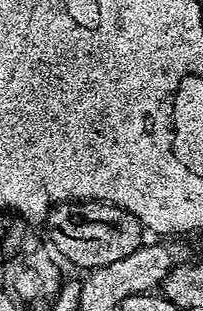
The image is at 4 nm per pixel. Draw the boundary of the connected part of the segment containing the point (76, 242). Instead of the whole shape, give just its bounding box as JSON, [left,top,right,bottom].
[45,202,145,272]

